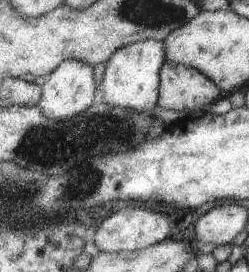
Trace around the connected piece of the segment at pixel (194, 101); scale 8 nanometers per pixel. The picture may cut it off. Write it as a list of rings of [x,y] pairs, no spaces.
[[[174,62],[161,66],[160,83],[157,104],[174,112],[206,108],[220,94],[220,88],[201,71]]]

